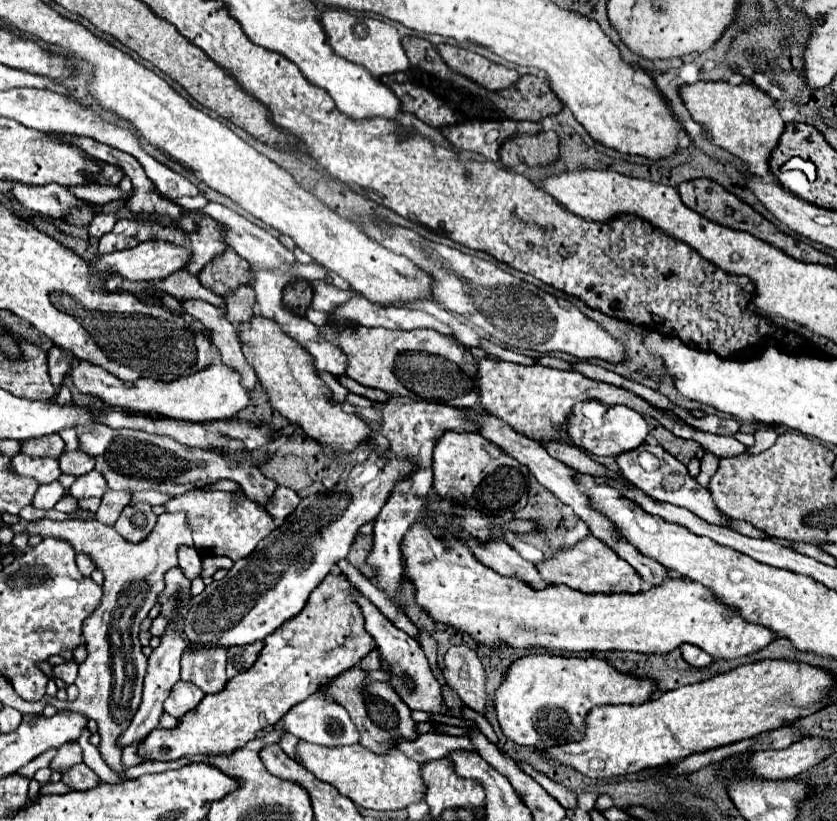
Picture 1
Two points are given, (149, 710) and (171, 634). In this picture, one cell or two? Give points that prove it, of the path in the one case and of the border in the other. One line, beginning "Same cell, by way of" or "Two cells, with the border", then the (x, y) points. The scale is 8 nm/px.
Same cell, by way of (153, 665)

